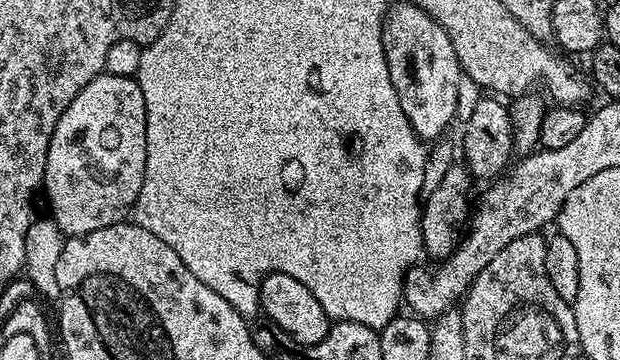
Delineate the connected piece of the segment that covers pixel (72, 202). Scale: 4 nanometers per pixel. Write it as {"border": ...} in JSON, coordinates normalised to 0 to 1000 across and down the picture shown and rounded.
{"border":[[[176,203],[158,208],[103,303],[84,392],[77,403],[71,553],[81,561],[79,594],[102,656],[140,653],[155,636],[168,636],[182,619],[198,617],[213,578],[232,503],[235,478],[235,306],[232,258],[221,217],[187,211]]]}

